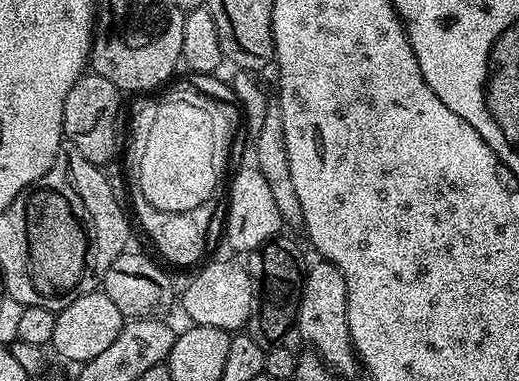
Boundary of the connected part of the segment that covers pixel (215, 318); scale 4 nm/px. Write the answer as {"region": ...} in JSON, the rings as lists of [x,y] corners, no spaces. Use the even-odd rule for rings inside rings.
{"region":[[[210,261],[197,270],[198,274],[180,293],[180,309],[187,313],[196,325],[207,325],[227,331],[238,331],[249,322],[256,304],[256,281],[242,265],[234,261]]]}

